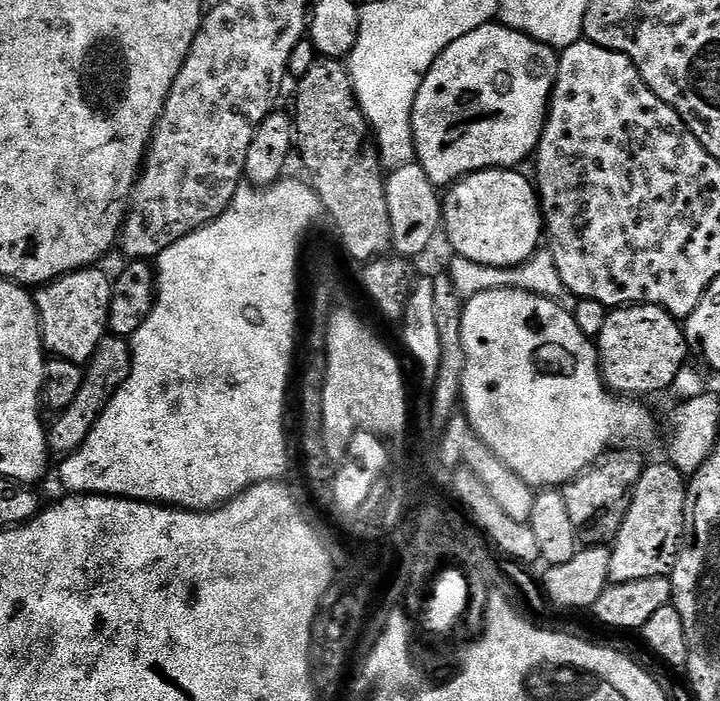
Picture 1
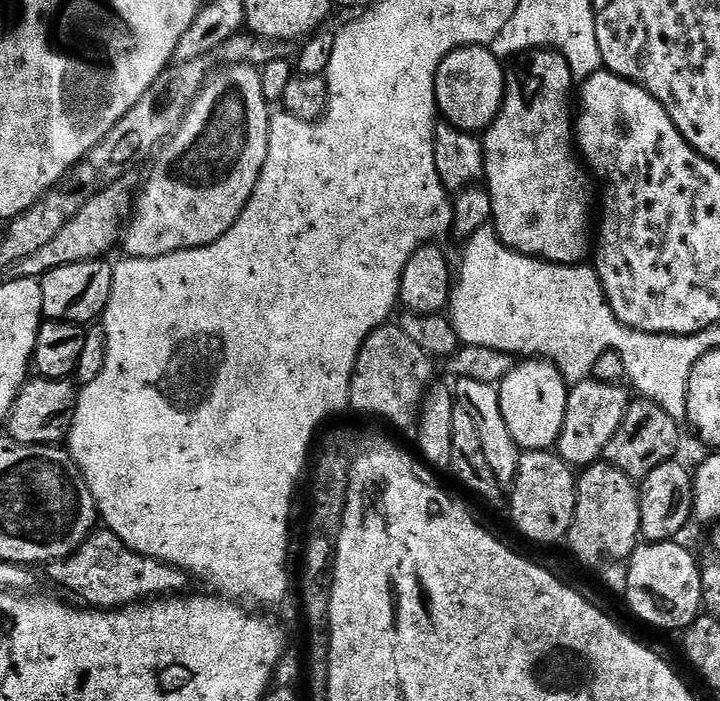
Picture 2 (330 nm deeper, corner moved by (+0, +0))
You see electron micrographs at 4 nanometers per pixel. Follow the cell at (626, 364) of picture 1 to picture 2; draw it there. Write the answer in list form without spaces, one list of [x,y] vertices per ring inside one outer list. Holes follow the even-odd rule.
[[[591,378],[571,385],[566,402],[566,418],[562,422],[558,441],[558,455],[573,469],[583,470],[597,463],[603,457],[604,447],[610,438],[618,434],[618,426],[622,426],[622,418],[630,403],[629,389],[620,387],[624,386]]]

